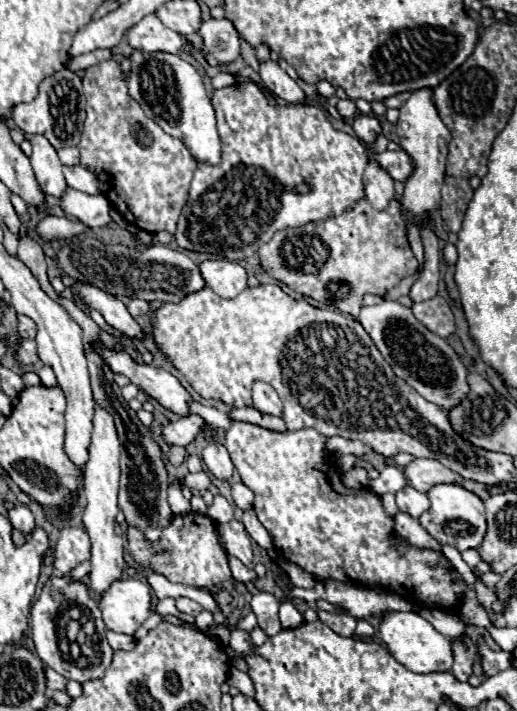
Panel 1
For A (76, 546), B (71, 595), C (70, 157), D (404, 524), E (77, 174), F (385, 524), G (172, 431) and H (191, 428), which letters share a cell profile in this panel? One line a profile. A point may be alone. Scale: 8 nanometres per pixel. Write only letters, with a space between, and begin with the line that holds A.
A
B
C
D
E
F
G H

